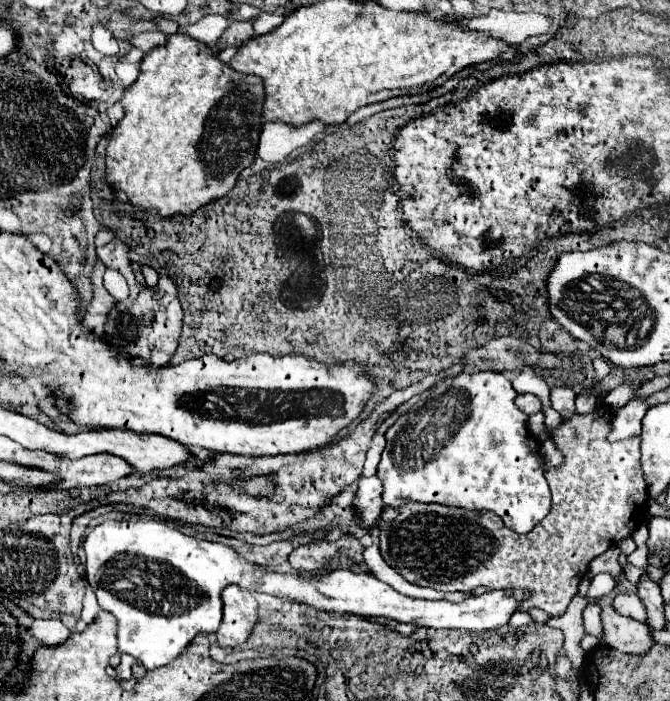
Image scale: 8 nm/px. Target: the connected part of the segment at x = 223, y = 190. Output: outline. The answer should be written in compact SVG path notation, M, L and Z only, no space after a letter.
M187 33L169 35L165 45L149 51L143 57L139 79L121 97L125 117L113 129L113 137L111 137L109 147L107 147L107 181L113 183L115 189L121 189L129 197L129 201L137 207L143 207L143 209L153 207L153 209L161 211L161 215L175 215L175 213L191 215L199 207L227 195L233 189L233 185L237 181L237 175L253 163L255 149L257 149L257 143L259 143L259 135L261 135L261 129L263 129L263 117L261 117L263 101L265 101L265 87L263 87L263 81L257 75L241 75L241 73L233 71L227 63L223 63L219 59L219 51L215 47L211 47L203 41L197 41Z

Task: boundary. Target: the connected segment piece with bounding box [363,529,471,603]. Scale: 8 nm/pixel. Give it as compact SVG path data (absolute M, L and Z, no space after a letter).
M371 529L371 537L373 537L373 545L369 549L365 549L363 553L363 559L365 559L365 565L367 569L381 581L389 583L395 591L407 595L407 597L419 597L419 599L445 599L445 601L451 601L451 603L461 603L465 599L469 599L471 595L469 593L441 593L441 591L435 591L435 589L423 589L423 587L417 587L413 583L407 583L407 579L401 579L401 575L397 575L385 561L383 557L379 555L379 539L377 539L377 529Z

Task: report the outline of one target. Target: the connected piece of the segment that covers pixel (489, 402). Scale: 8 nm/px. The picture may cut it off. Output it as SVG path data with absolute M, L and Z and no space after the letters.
M493 369L445 377L433 385L433 391L427 389L421 393L409 411L385 433L387 447L377 467L377 475L385 485L383 503L399 507L405 501L421 501L477 511L487 509L497 513L509 529L529 533L549 513L551 493L543 475L541 459L535 455L539 441L527 429L529 419L515 407L515 397L517 393L511 387L509 377Z

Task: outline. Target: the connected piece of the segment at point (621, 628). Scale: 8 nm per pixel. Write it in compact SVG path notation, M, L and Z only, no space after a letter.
M611 605L601 609L601 621L603 621L601 645L613 647L621 653L635 653L635 655L643 655L645 651L651 649L653 639L645 623L619 615Z

